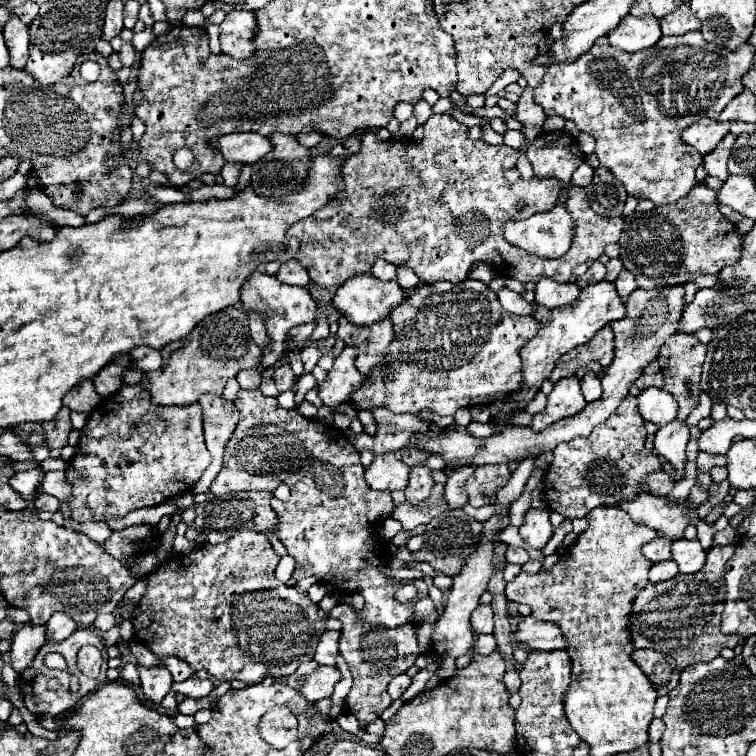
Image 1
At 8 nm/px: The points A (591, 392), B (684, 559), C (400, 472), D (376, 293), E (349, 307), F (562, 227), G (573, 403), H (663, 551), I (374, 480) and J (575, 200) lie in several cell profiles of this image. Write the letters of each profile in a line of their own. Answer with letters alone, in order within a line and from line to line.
A
B
C I
D E
F
G
H
J

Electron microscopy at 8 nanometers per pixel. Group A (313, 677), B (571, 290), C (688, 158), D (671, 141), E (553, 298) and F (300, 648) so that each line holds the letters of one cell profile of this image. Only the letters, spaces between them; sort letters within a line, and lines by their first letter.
A
B E
C D
F

